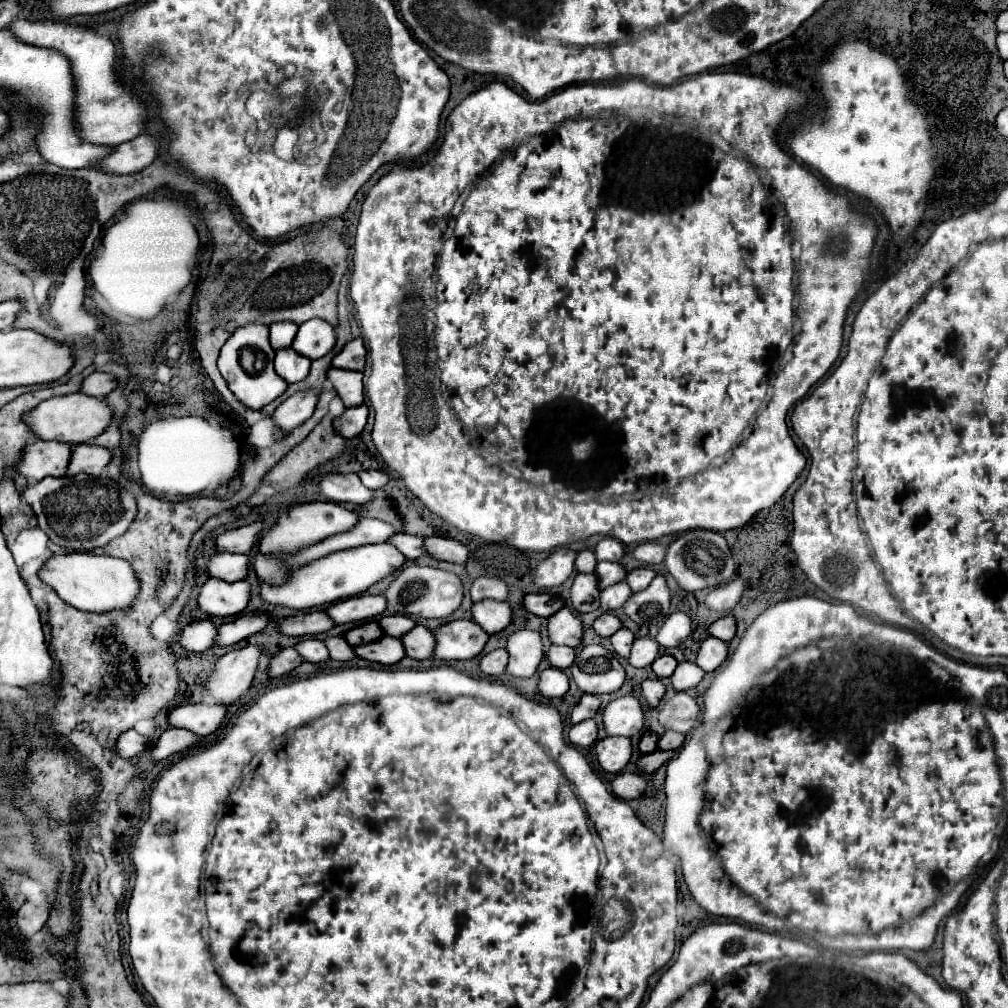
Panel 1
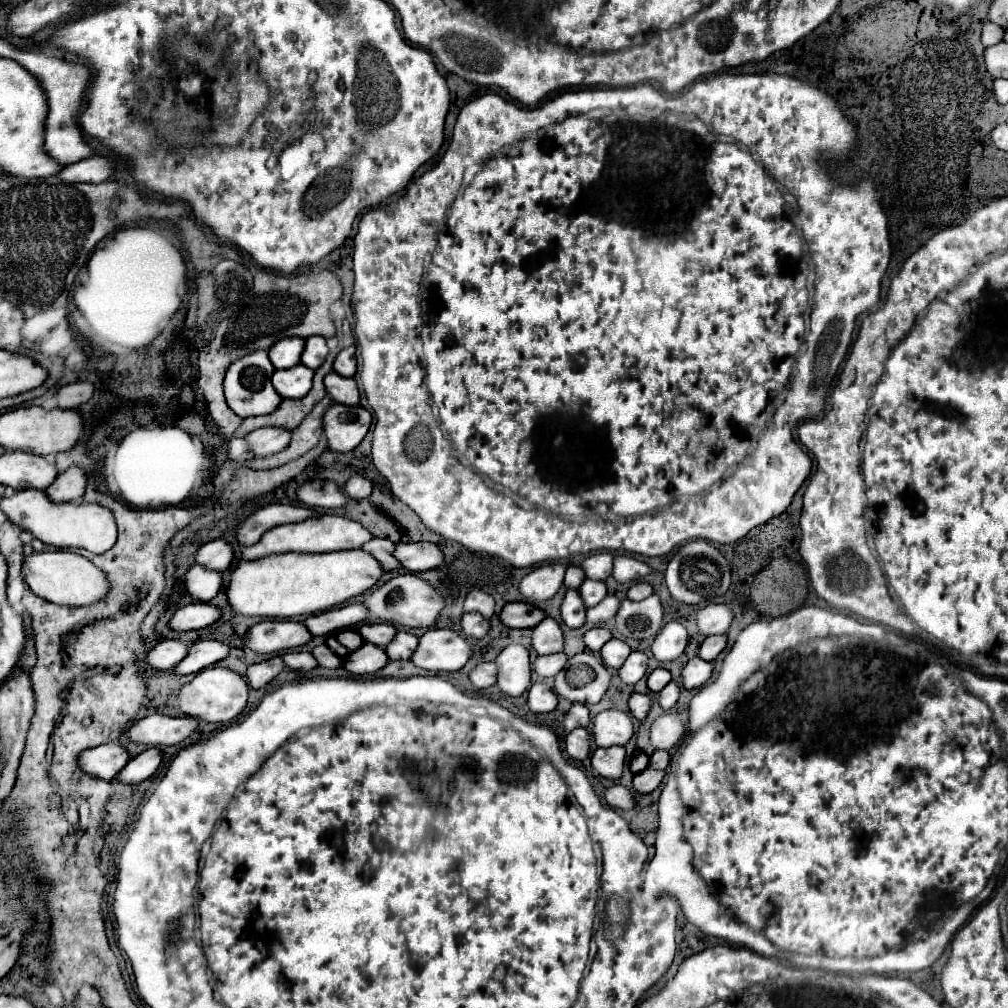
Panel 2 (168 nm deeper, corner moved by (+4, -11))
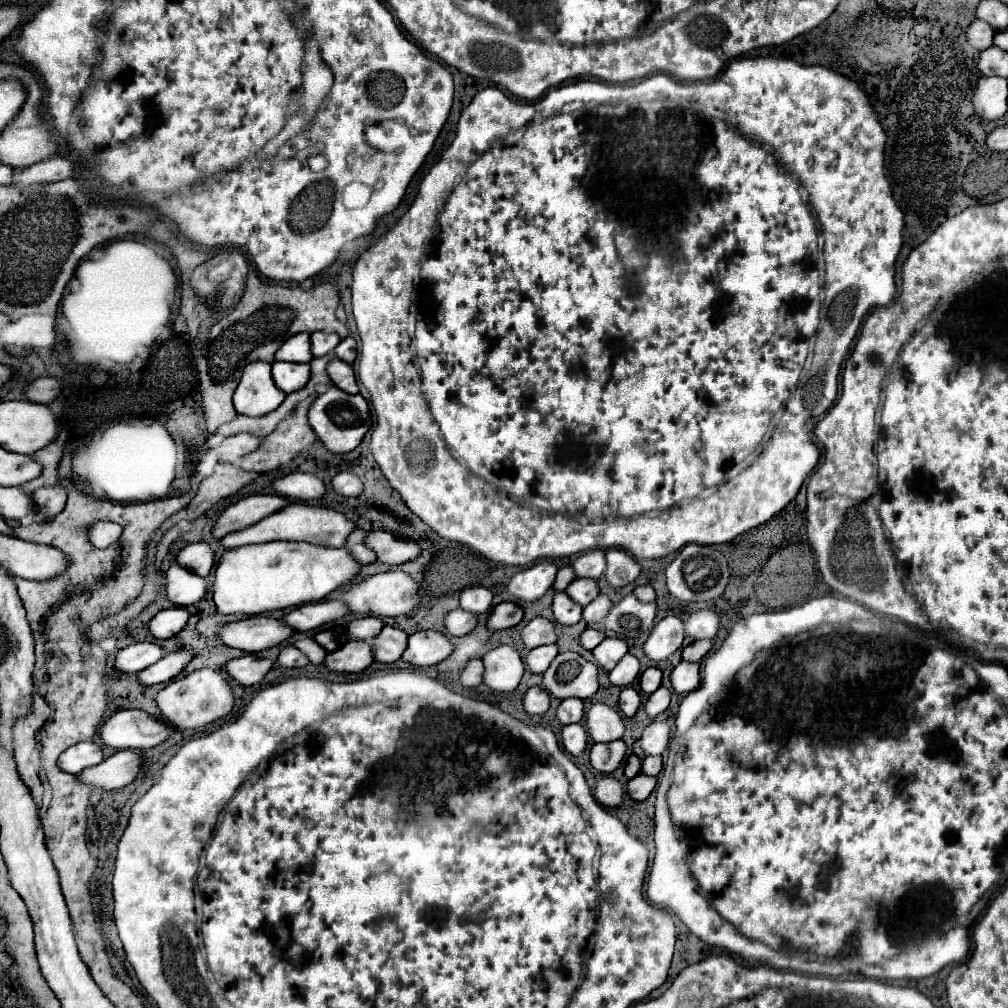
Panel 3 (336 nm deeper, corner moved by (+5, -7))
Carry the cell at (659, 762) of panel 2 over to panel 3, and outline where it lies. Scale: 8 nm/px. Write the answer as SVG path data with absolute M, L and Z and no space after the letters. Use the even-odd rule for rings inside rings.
M646 757L642 761L642 773L656 777L660 771L662 771L662 757Z

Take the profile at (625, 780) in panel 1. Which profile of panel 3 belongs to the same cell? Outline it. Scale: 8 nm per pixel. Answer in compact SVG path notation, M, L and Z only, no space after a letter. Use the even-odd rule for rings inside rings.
M600 777L594 789L594 797L604 805L604 807L618 807L624 799L624 789L618 779L614 777Z

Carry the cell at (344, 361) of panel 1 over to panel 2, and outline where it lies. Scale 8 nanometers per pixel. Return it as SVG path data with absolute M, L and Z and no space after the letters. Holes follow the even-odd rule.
M353 345L339 351L333 369L335 369L339 375L343 375L343 377L353 377L353 375L355 375L357 363L355 363L355 347L353 347Z

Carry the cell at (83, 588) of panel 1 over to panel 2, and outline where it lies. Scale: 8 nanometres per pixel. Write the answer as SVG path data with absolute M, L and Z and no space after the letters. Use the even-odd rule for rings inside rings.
M71 551L25 555L21 571L25 583L35 595L57 605L91 605L95 601L101 601L109 591L105 573L97 569L89 559Z

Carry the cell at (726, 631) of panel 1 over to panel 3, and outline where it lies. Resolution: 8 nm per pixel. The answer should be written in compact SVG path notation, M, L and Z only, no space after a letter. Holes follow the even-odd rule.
M714 639L694 641L694 643L690 643L688 647L684 647L682 659L684 659L684 661L696 661L696 663L700 663L700 661L708 655L708 651L712 649L712 645L714 645Z

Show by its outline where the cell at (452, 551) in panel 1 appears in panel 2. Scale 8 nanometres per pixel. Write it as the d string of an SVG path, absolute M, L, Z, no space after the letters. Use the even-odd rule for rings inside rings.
M397 543L395 559L411 573L435 569L443 563L443 553L435 543Z

